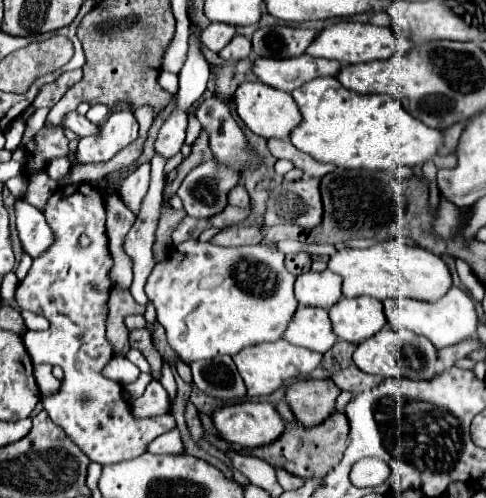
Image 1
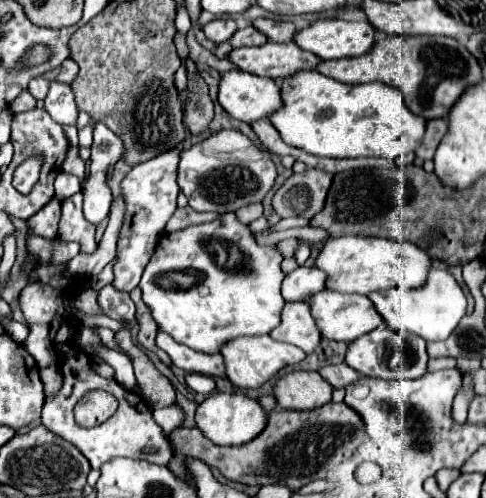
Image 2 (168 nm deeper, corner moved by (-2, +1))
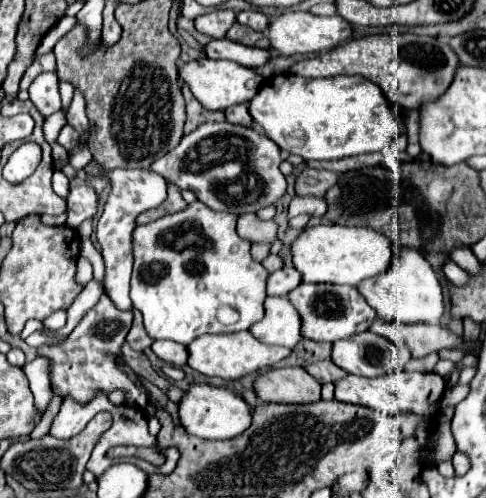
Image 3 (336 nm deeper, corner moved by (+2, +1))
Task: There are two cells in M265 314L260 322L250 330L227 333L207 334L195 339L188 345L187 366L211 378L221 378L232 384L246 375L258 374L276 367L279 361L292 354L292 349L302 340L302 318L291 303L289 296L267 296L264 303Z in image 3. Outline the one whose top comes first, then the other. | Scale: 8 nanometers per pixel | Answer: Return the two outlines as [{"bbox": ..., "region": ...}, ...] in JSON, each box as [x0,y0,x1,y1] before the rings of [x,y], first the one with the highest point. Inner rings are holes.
[{"bbox":[250,296,302,349],"region":[[[267,296],[264,303],[265,314],[260,322],[250,327],[250,334],[262,343],[294,349],[302,340],[302,318],[298,310],[291,303],[289,296]]]},{"bbox":[187,330,292,384],"region":[[[245,330],[227,334],[202,335],[188,345],[188,354],[187,366],[192,370],[195,369],[207,377],[221,378],[222,381],[232,384],[246,375],[258,374],[276,367],[279,361],[292,354],[292,349],[262,343],[250,334],[250,330]]]}]

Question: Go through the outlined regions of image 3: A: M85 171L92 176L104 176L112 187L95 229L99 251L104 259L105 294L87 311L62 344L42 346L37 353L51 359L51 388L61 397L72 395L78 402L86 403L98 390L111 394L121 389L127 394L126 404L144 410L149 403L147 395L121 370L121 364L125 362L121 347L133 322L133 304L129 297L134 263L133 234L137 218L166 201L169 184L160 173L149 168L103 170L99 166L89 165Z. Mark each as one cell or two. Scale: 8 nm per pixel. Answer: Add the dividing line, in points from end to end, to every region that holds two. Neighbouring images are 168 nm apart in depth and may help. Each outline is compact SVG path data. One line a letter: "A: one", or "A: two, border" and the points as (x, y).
A: two, border (105, 293), (119, 308), (130, 311)

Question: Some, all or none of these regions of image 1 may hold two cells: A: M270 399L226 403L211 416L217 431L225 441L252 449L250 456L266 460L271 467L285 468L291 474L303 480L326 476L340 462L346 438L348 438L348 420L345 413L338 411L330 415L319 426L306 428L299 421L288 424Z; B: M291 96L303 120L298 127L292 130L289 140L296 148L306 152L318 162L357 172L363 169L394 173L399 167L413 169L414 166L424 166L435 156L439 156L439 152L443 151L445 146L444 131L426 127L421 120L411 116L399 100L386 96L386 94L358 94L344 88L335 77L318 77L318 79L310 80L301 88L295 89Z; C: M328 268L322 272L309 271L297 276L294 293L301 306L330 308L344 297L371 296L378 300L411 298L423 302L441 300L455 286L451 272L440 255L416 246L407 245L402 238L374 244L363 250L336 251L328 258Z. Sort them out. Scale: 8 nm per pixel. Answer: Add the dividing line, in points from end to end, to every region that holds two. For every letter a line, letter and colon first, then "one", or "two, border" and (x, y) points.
A: two, border (288, 424), (274, 441), (255, 447), (252, 450)
B: one
C: two, border (327, 269), (329, 268), (341, 278), (341, 289), (344, 296)

